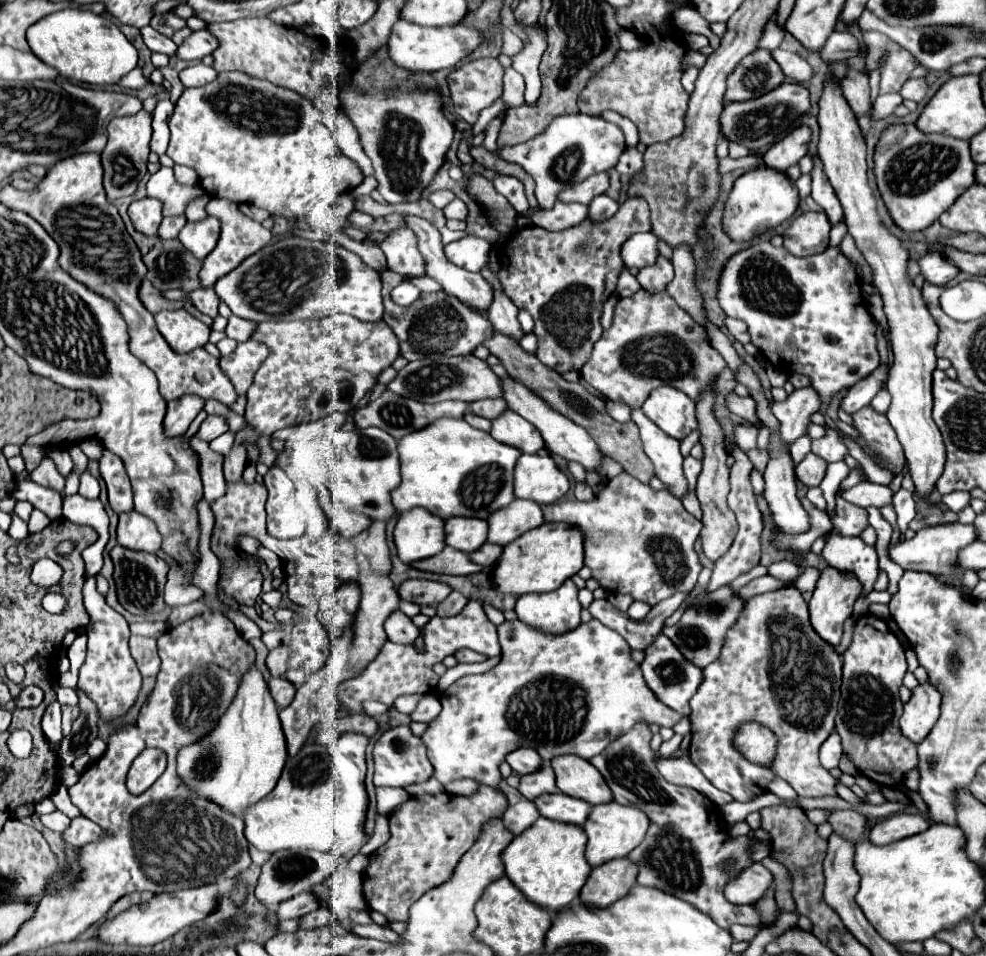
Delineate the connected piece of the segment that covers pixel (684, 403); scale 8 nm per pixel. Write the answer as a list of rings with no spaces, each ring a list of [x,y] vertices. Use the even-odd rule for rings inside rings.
[[[674,387],[654,389],[652,395],[642,405],[642,411],[670,437],[684,439],[690,435],[698,423],[694,413],[694,401]]]

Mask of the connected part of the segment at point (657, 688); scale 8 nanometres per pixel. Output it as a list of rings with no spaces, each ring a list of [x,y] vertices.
[[[658,635],[656,641],[646,649],[646,659],[642,663],[642,673],[646,679],[646,685],[654,691],[654,695],[668,705],[670,709],[678,711],[680,715],[688,717],[690,715],[690,705],[688,701],[692,699],[692,695],[696,693],[700,681],[702,681],[702,669],[692,665],[690,661],[684,659],[684,655],[680,655],[680,651],[672,645],[672,641],[666,635]]]

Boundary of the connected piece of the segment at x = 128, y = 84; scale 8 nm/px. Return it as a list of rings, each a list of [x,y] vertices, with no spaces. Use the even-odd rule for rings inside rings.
[[[136,67],[136,69],[132,69],[128,75],[124,75],[124,77],[118,81],[118,85],[124,87],[124,89],[140,89],[140,87],[146,85],[146,79],[144,79],[142,71]]]

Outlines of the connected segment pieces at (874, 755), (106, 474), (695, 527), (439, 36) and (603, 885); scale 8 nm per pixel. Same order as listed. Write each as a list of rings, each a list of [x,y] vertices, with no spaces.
[[[864,615],[854,625],[852,645],[844,653],[842,661],[844,661],[844,665],[842,665],[844,679],[842,679],[842,697],[840,697],[838,715],[836,715],[836,731],[842,737],[842,747],[852,757],[852,761],[856,763],[856,767],[862,775],[866,775],[868,779],[874,779],[880,785],[898,785],[898,783],[902,783],[904,775],[918,765],[916,745],[912,741],[908,741],[906,737],[902,737],[900,727],[898,727],[898,719],[900,719],[902,707],[904,707],[900,701],[898,689],[902,685],[904,673],[908,667],[904,649],[902,649],[898,637],[888,629],[886,621],[882,621],[874,615]]]
[[[104,449],[102,457],[100,457],[100,475],[106,481],[108,487],[108,499],[110,499],[110,507],[114,513],[126,513],[132,511],[132,485],[130,479],[126,475],[124,463],[120,461],[120,457],[116,457],[112,451]]]
[[[620,473],[610,479],[604,491],[590,503],[580,501],[562,501],[554,505],[542,505],[546,521],[566,521],[584,531],[586,539],[586,559],[584,565],[592,569],[594,579],[612,593],[628,593],[636,601],[656,605],[678,591],[692,591],[700,575],[700,559],[694,551],[694,541],[702,529],[702,523],[692,517],[680,503],[678,497],[672,497],[668,491],[654,491],[652,487],[640,483],[628,473]]]
[[[398,21],[390,35],[390,59],[408,71],[438,71],[446,67],[454,67],[460,63],[468,53],[472,53],[476,47],[480,47],[486,41],[486,35],[476,27],[466,27],[462,23],[458,25],[446,25],[446,27],[424,27],[408,21]]]
[[[628,857],[612,859],[592,869],[586,885],[582,887],[580,901],[608,907],[614,901],[626,897],[632,885],[636,885],[636,865],[632,865]]]

